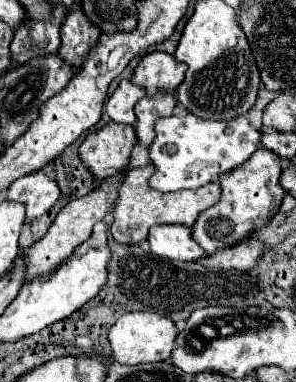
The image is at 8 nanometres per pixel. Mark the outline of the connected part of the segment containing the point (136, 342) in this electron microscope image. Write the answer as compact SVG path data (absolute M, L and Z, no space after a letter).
M136 311L136 313L126 313L122 315L110 329L108 339L112 345L112 355L114 361L120 365L140 365L140 363L156 363L164 361L170 357L176 341L176 325L158 313L146 313L146 311Z

